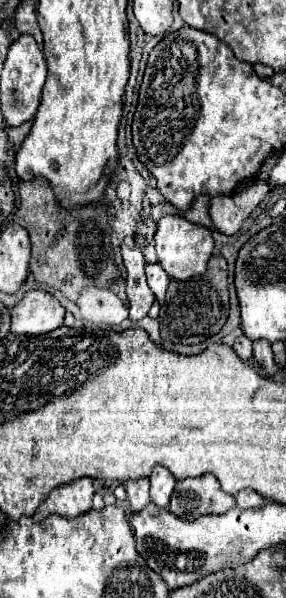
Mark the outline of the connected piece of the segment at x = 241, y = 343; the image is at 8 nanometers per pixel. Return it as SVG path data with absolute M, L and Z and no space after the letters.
M246 336L236 338L236 342L234 342L232 348L236 350L236 354L238 354L242 360L250 360L250 358L252 358L252 342L250 342Z

